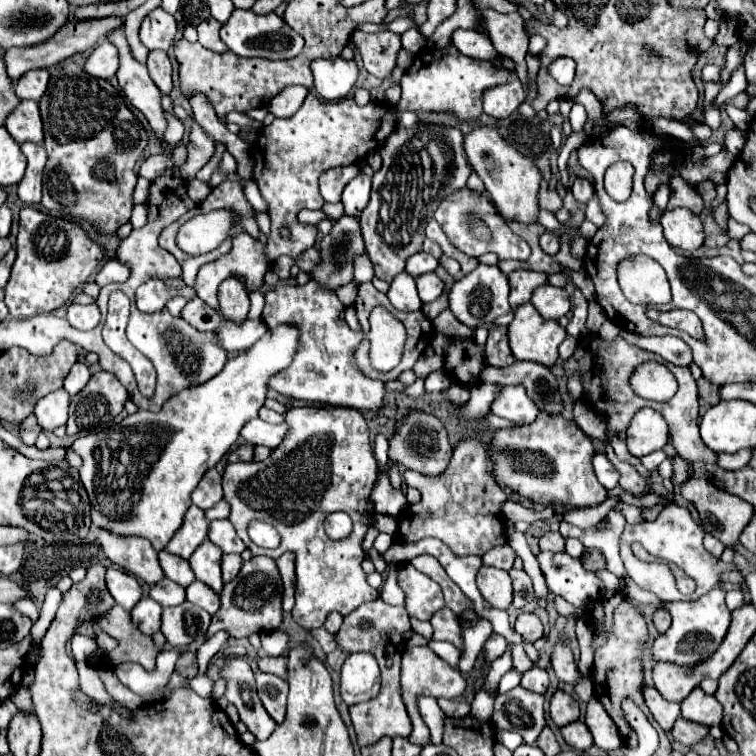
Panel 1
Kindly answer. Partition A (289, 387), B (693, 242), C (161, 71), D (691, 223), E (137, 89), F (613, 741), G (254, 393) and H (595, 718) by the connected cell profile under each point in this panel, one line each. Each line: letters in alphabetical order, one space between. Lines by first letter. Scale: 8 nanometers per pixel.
A
B D
C
E
F H
G

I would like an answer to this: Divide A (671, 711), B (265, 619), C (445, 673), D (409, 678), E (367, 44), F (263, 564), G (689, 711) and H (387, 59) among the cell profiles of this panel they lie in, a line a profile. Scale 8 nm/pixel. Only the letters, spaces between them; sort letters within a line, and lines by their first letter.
A
B F
C D
E H
G

